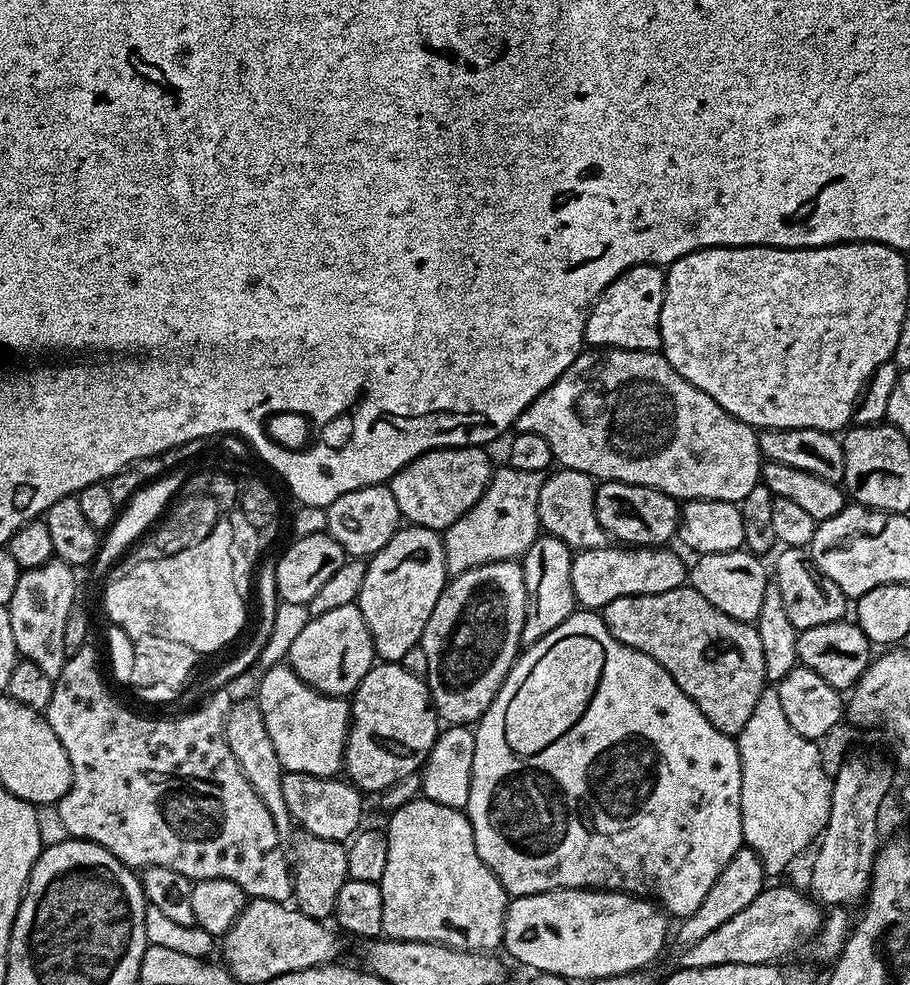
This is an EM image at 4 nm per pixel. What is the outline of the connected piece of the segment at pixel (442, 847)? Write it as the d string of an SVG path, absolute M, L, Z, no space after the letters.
M417 798L406 801L402 807L395 809L389 816L392 817L388 820L388 828L386 827L386 835L388 837L386 870L382 873L382 878L379 882L382 902L384 903L382 906L383 935L389 940L430 942L431 944L445 944L448 948L457 948L458 950L466 950L467 952L495 953L497 951L496 947L499 949L504 942L504 923L506 922L510 897L506 889L502 886L502 882L488 869L486 862L482 862L482 858L478 854L476 843L474 842L472 823L468 821L467 815L459 808L442 806L433 800Z

